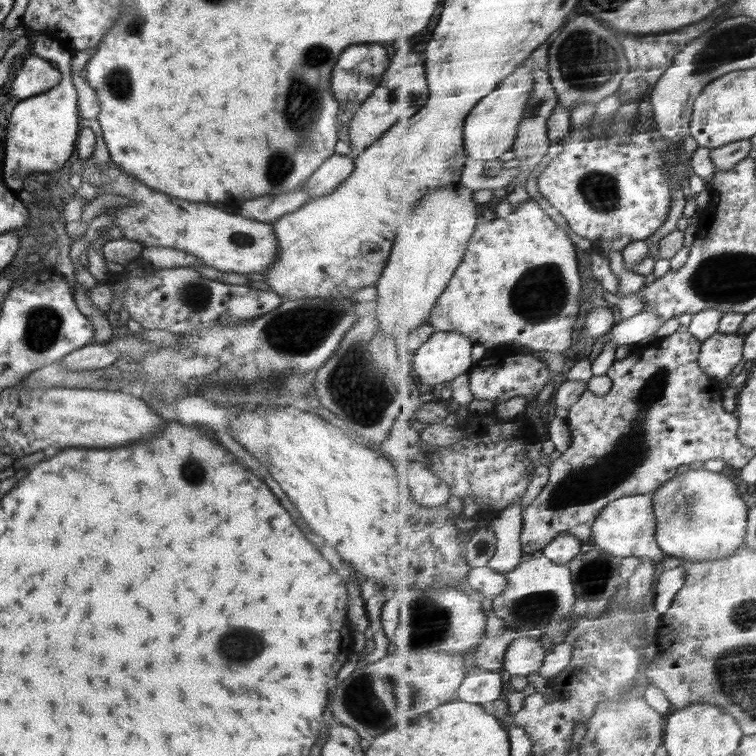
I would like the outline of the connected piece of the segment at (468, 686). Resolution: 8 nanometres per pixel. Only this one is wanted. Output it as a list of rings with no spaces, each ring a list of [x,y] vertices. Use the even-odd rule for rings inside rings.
[[[476,668],[470,670],[459,690],[459,698],[477,705],[496,702],[505,696],[500,672]]]

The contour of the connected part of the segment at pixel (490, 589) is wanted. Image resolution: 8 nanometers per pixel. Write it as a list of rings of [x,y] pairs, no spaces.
[[[489,566],[474,567],[466,580],[466,587],[475,589],[495,601],[508,590],[509,580],[507,573],[498,572]]]

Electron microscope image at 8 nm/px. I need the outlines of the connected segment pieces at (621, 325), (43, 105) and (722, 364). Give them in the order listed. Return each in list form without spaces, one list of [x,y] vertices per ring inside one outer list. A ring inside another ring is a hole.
[[[646,311],[634,316],[634,318],[628,318],[628,320],[620,319],[610,335],[598,342],[596,351],[607,350],[606,346],[609,343],[610,345],[614,343],[616,347],[624,345],[638,346],[644,339],[656,335],[664,322],[665,320],[658,313],[648,313]]]
[[[39,33],[33,39],[33,47],[38,57],[57,63],[61,81],[42,94],[20,100],[10,114],[6,128],[2,178],[4,184],[15,192],[22,190],[24,178],[30,172],[61,173],[64,163],[76,150],[74,146],[81,129],[77,90],[71,77],[72,53],[62,42],[45,33]]]
[[[717,333],[703,342],[700,365],[715,380],[728,379],[734,368],[744,360],[744,347],[746,338]]]

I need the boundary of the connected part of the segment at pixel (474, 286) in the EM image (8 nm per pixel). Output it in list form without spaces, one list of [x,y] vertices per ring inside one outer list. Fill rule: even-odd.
[[[536,200],[521,203],[514,214],[480,223],[472,237],[461,267],[440,297],[429,320],[429,331],[467,335],[487,349],[516,344],[536,351],[562,353],[572,347],[574,331],[582,308],[582,274],[572,238],[548,215]]]

